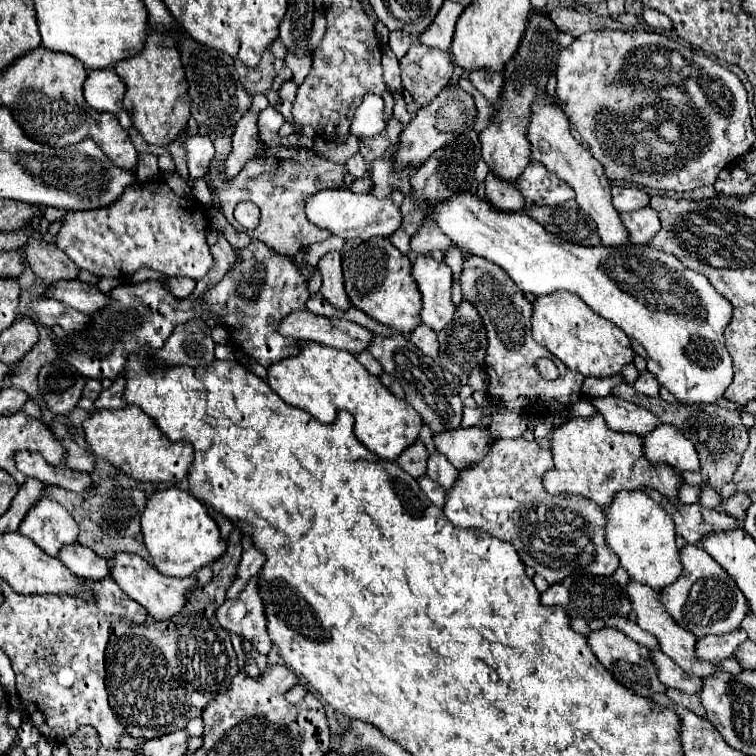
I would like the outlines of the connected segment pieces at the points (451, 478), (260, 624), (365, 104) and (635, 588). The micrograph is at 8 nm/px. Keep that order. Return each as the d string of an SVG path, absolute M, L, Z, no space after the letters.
M432 453L426 461L426 475L434 481L438 481L444 489L450 489L452 483L456 481L458 477L458 469L454 469L450 465L450 461L442 455L442 453Z
M252 579L246 589L238 595L240 601L246 603L248 607L248 613L242 621L234 623L228 619L228 609L232 607L232 601L224 601L218 611L216 611L216 617L218 617L218 623L232 631L232 633L238 633L242 637L246 637L260 653L268 653L270 647L272 647L272 641L268 637L268 631L266 631L266 617L264 617L264 605L260 601L260 595L258 595L258 589L256 589L256 579Z
M366 95L356 109L350 133L366 139L366 137L376 137L386 129L386 119L384 119L384 101L378 95Z
M628 581L626 583L626 593L628 593L628 599L630 599L630 603L632 603L632 609L634 609L634 613L636 613L636 623L644 629L644 631L650 631L656 639L658 639L658 643L660 643L660 649L676 663L676 665L680 665L686 673L694 673L696 677L708 677L708 675L712 675L712 673L716 673L716 671L728 671L728 673L732 673L732 675L736 675L736 673L740 673L742 669L740 669L740 665L736 663L736 659L728 659L728 661L724 661L724 663L720 663L720 665L704 665L702 661L696 661L696 655L692 653L692 649L694 649L694 645L696 645L696 637L692 637L686 629L682 629L680 625L676 625L674 621L672 621L672 617L664 611L664 607L660 605L660 597L658 597L658 593L654 591L654 589L650 589L648 585L640 585L640 583L636 583L636 581Z

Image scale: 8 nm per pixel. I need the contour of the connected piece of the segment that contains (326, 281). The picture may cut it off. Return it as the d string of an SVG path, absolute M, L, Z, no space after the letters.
M330 252L325 254L318 261L316 269L322 275L322 289L320 289L320 293L324 295L324 299L328 299L338 309L348 309L350 303L348 303L348 297L346 297L346 291L344 291L344 283L342 283L340 253Z

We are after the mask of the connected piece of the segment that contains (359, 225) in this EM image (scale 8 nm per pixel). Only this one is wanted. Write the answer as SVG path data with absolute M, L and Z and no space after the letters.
M326 189L318 191L306 199L306 217L314 225L328 229L332 235L342 239L370 239L370 237L388 237L400 227L400 209L392 201L376 201L376 197L356 195L346 189Z

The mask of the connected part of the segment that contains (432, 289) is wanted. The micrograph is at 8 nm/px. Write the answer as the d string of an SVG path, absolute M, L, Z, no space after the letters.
M418 255L412 263L412 275L422 293L422 323L438 333L452 321L456 311L452 303L452 271L446 263Z

